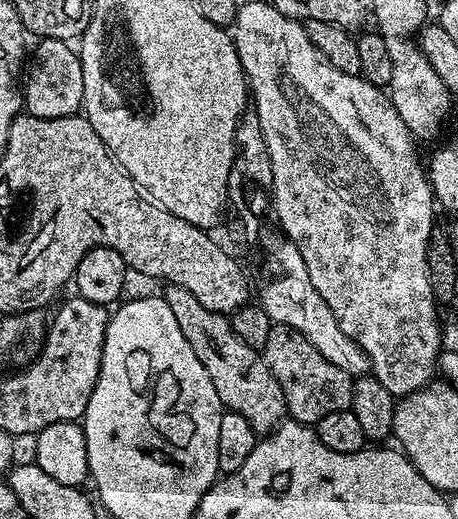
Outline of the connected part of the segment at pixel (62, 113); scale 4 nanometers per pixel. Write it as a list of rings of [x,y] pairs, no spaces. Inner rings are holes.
[[[44,38],[25,70],[21,98],[26,113],[38,118],[69,118],[80,113],[83,104],[83,69],[78,53],[61,38]]]

